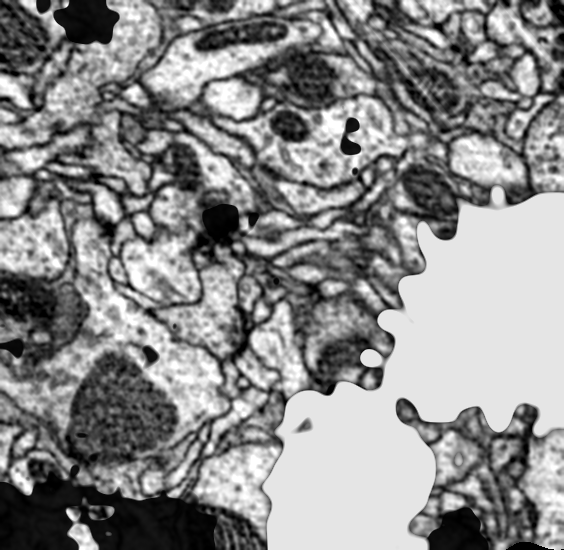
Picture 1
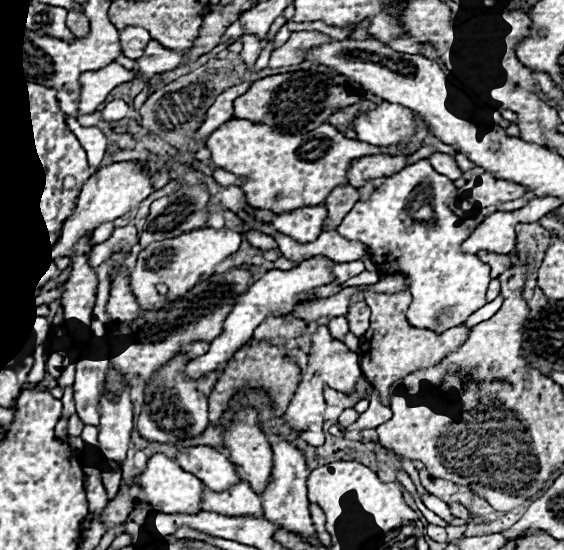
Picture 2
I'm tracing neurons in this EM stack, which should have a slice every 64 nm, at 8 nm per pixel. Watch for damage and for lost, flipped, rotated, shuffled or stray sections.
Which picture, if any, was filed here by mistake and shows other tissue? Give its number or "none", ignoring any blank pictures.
none

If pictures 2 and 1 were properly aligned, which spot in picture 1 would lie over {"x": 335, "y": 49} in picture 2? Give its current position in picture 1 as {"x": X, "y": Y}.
{"x": 275, "y": 25}

